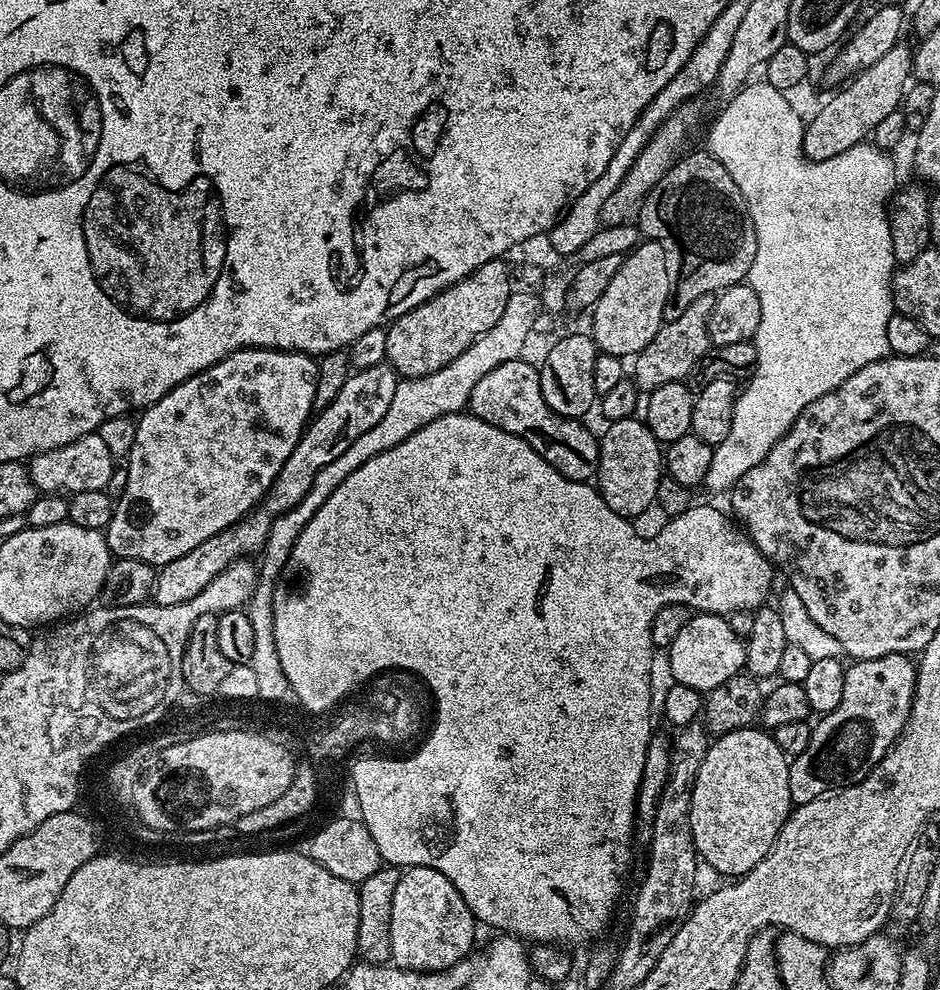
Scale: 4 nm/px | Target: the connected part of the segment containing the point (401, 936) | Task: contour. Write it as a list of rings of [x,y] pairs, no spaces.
[[[406,868],[394,889],[394,907],[390,910],[391,963],[415,972],[441,972],[460,960],[469,959],[468,951],[476,940],[478,921],[460,891],[433,868]]]

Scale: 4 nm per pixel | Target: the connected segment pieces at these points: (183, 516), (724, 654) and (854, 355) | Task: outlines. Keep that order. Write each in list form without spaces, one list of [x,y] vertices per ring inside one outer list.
[[[237,348],[226,358],[222,358],[222,362],[174,386],[174,390],[167,392],[158,402],[143,409],[136,420],[134,446],[128,451],[126,457],[126,469],[129,476],[126,490],[120,500],[115,501],[112,521],[106,529],[111,555],[122,560],[146,562],[153,566],[169,564],[174,562],[174,558],[182,558],[182,554],[194,550],[194,546],[206,542],[206,538],[214,538],[214,534],[226,530],[231,524],[237,524],[243,516],[247,516],[264,499],[274,478],[278,478],[278,470],[286,466],[286,458],[290,458],[294,446],[298,446],[300,437],[304,435],[304,430],[310,423],[310,417],[313,415],[312,403],[314,402],[316,374],[317,361],[304,352],[283,352],[277,348]]]
[[[709,612],[693,614],[690,622],[679,632],[678,638],[666,649],[668,668],[672,671],[671,679],[682,686],[690,686],[701,694],[722,686],[730,678],[745,671],[745,637],[734,634],[727,618],[715,616]]]
[[[763,78],[757,80],[757,84],[746,83],[738,94],[731,96],[723,105],[724,109],[721,110],[720,117],[713,122],[712,129],[708,132],[708,144],[706,144],[707,151],[711,152],[714,158],[718,158],[718,162],[726,166],[726,174],[734,178],[734,186],[738,186],[748,207],[750,218],[754,222],[756,253],[746,282],[752,287],[754,294],[758,294],[758,306],[762,306],[762,322],[758,322],[758,330],[754,337],[756,366],[747,377],[748,385],[742,388],[736,397],[734,422],[730,422],[730,434],[726,434],[726,438],[722,438],[722,442],[713,447],[710,470],[706,470],[703,487],[709,488],[712,492],[727,493],[738,482],[738,478],[746,474],[746,470],[758,466],[758,462],[762,462],[762,458],[766,458],[766,454],[770,454],[775,444],[791,430],[798,414],[802,414],[802,410],[806,410],[810,402],[822,398],[822,394],[838,391],[842,382],[846,382],[846,378],[850,378],[852,374],[858,374],[858,370],[862,370],[864,366],[870,366],[870,362],[884,360],[890,354],[890,341],[886,339],[886,322],[890,322],[890,318],[894,315],[892,273],[896,271],[898,265],[890,238],[888,213],[890,201],[898,188],[896,164],[885,149],[872,142],[850,146],[850,150],[842,150],[842,154],[834,154],[834,158],[826,162],[806,159],[804,157],[805,117],[796,116],[791,102],[788,101],[791,99],[785,93],[774,90],[774,86],[770,86]]]

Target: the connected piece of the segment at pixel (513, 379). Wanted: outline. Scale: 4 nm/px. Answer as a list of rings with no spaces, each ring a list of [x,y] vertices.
[[[521,358],[494,366],[494,370],[490,370],[490,374],[485,374],[478,381],[478,386],[474,386],[467,411],[490,422],[490,426],[498,426],[506,430],[508,435],[517,436],[520,441],[529,444],[547,464],[558,470],[558,474],[571,480],[591,481],[600,461],[597,433],[592,433],[579,419],[550,410],[546,398],[542,398],[537,365],[527,364],[526,361]]]

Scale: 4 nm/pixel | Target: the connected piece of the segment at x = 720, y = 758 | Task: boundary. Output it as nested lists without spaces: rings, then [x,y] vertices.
[[[756,726],[722,734],[709,743],[706,758],[702,758],[702,766],[698,766],[690,798],[692,841],[697,857],[703,863],[705,860],[714,871],[721,872],[724,878],[739,878],[754,870],[754,866],[758,866],[758,862],[770,854],[794,807],[790,794],[789,767],[789,757],[778,750],[772,735]]]

